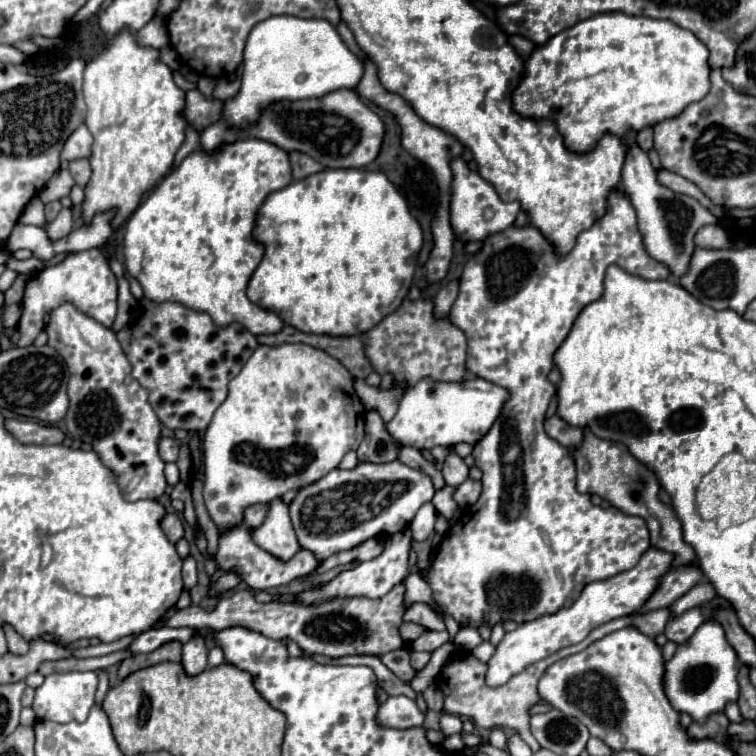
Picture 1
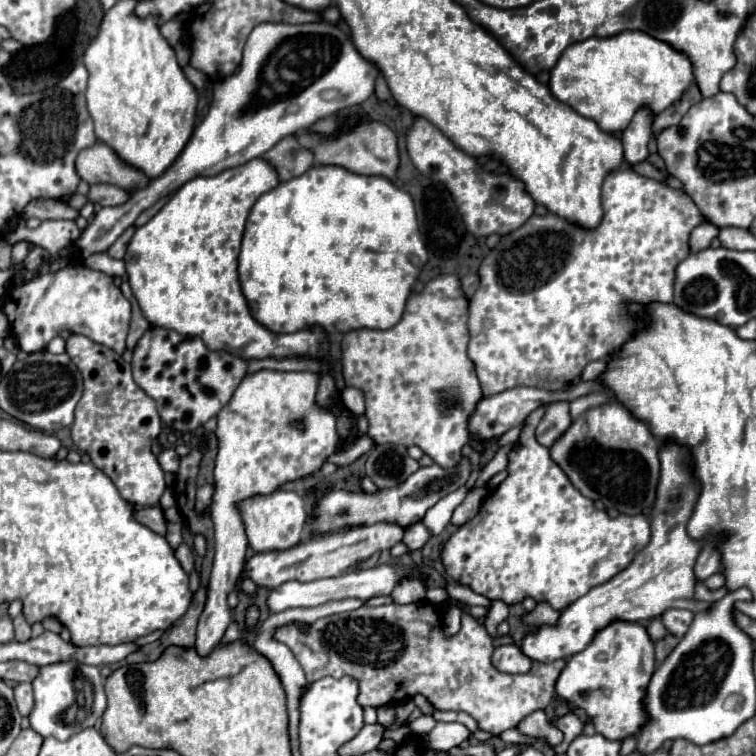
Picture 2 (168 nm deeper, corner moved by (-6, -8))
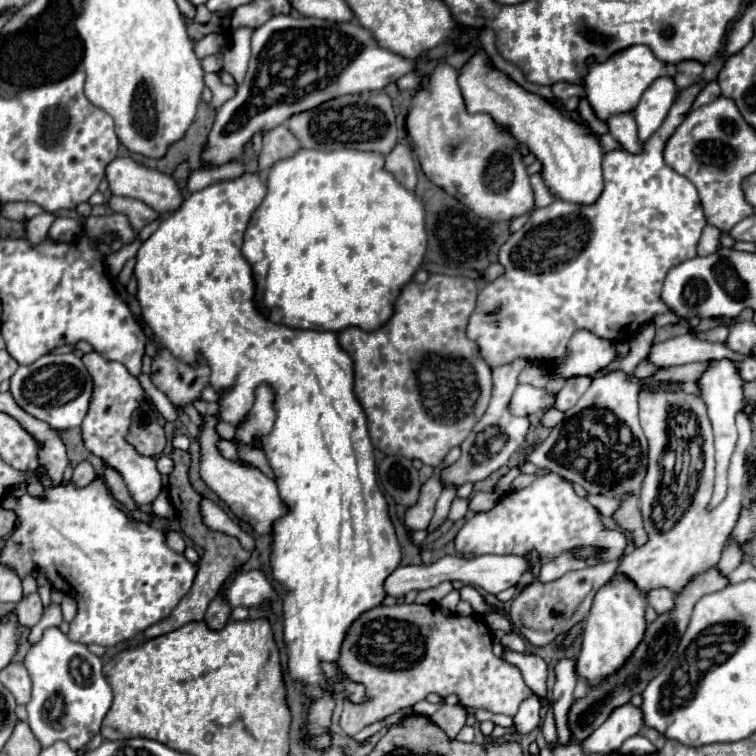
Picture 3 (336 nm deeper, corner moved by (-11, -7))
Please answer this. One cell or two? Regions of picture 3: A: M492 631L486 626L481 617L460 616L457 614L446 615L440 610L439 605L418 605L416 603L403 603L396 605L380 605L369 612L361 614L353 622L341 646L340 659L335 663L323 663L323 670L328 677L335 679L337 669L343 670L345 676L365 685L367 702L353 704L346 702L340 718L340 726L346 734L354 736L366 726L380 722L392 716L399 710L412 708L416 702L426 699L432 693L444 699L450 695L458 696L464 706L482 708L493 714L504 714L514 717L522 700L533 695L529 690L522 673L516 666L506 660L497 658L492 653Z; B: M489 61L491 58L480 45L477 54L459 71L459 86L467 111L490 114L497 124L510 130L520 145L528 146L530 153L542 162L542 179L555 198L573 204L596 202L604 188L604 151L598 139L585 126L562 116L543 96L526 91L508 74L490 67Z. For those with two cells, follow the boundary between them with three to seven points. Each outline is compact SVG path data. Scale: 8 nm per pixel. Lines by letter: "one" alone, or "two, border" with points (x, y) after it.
A: one
B: one

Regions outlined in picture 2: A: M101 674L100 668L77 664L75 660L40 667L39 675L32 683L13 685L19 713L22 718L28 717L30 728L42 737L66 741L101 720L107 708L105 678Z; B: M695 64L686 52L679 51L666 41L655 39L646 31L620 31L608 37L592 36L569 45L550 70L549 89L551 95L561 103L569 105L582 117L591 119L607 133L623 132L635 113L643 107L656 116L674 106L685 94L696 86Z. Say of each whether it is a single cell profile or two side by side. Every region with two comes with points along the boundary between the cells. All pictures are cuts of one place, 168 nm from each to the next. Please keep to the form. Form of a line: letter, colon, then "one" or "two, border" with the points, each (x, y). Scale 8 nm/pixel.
A: two, border (32, 683), (33, 706), (28, 714), (28, 718)
B: one

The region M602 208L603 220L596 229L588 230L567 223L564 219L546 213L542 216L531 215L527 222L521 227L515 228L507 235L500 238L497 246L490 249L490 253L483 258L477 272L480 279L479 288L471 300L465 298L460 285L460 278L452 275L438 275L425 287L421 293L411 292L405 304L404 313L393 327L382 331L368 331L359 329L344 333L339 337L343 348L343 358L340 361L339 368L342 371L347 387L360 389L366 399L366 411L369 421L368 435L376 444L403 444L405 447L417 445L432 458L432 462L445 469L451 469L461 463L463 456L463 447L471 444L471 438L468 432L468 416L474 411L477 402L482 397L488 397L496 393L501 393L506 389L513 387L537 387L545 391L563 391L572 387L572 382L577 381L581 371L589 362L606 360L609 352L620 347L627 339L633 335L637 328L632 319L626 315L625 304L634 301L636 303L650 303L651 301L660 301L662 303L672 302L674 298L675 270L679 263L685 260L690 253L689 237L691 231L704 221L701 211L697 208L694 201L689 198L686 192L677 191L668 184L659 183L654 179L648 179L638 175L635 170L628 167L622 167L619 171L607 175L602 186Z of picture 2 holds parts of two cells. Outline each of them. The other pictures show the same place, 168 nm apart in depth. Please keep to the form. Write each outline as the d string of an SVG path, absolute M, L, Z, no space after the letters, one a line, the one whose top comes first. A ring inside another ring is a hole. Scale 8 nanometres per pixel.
M622 167L619 171L607 175L607 179L603 183L602 208L604 213L603 220L593 230L583 229L577 225L567 223L564 219L549 212L542 216L533 214L521 227L501 236L497 246L494 249L490 249L490 253L483 258L477 272L480 279L479 288L475 290L471 300L468 300L467 321L470 336L468 355L471 362L474 363L483 396L488 397L501 393L501 391L506 389L513 389L513 387L537 387L538 389L552 392L568 389L573 386L572 382L579 379L581 371L589 362L606 360L609 352L620 347L633 335L637 324L627 317L625 311L626 303L630 303L630 301L642 304L650 303L651 301L672 302L674 298L675 270L679 263L684 261L690 253L688 241L691 231L704 221L704 216L702 216L697 205L689 198L686 192L677 191L668 186L668 184L659 183L654 179L642 177L632 168Z
M454 274L438 275L424 286L421 293L409 294L400 321L390 329L359 329L339 337L343 348L339 368L346 386L360 389L364 394L364 416L367 416L370 425L368 435L376 444L403 444L408 448L417 445L424 454L432 458L432 462L445 469L451 469L464 458L464 445L472 443L467 419L479 399L484 396L474 363L468 355L469 302L461 289L460 278Z

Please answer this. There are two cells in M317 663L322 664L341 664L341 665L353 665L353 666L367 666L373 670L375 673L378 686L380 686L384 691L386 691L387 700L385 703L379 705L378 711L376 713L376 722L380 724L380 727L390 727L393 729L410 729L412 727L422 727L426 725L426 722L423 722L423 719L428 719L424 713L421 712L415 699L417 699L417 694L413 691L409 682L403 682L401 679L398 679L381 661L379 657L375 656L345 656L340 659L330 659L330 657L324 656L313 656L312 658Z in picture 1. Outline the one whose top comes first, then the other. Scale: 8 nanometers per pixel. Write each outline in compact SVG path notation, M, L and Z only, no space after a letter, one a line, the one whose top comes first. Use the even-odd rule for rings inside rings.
M313 656L312 658L317 663L322 664L341 664L341 665L353 665L353 666L367 666L375 673L378 686L380 686L387 695L405 695L412 701L417 699L417 694L413 691L409 682L403 682L398 679L381 661L379 657L375 656L345 656L340 659L330 659L330 657Z
M394 695L387 697L385 703L379 705L376 713L376 722L380 727L393 729L410 729L426 725L423 719L428 719L421 712L417 703L405 697L405 695Z

